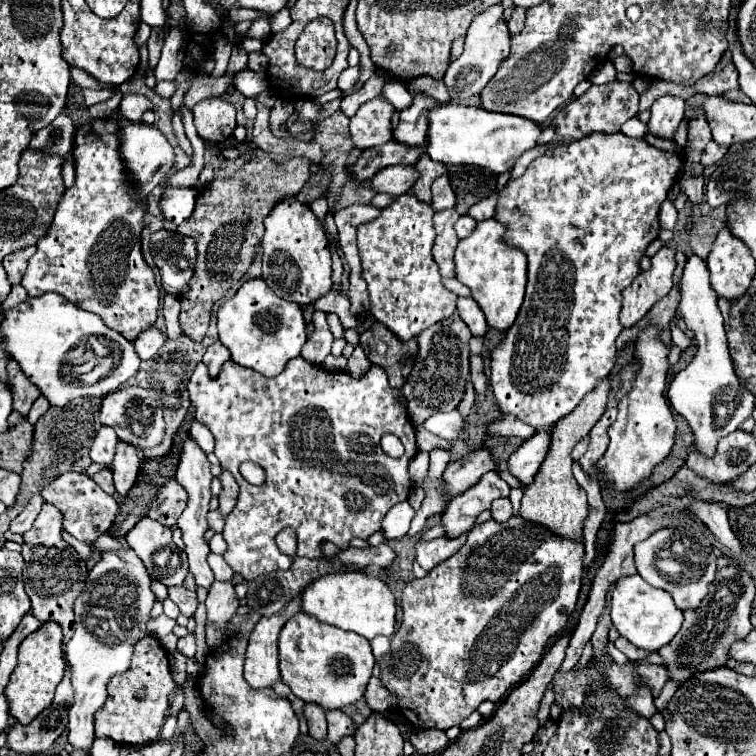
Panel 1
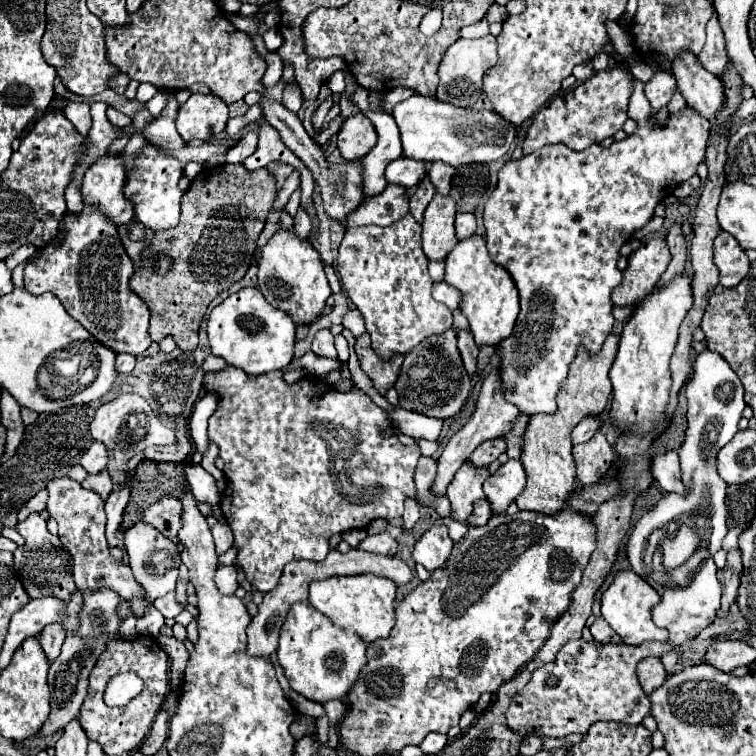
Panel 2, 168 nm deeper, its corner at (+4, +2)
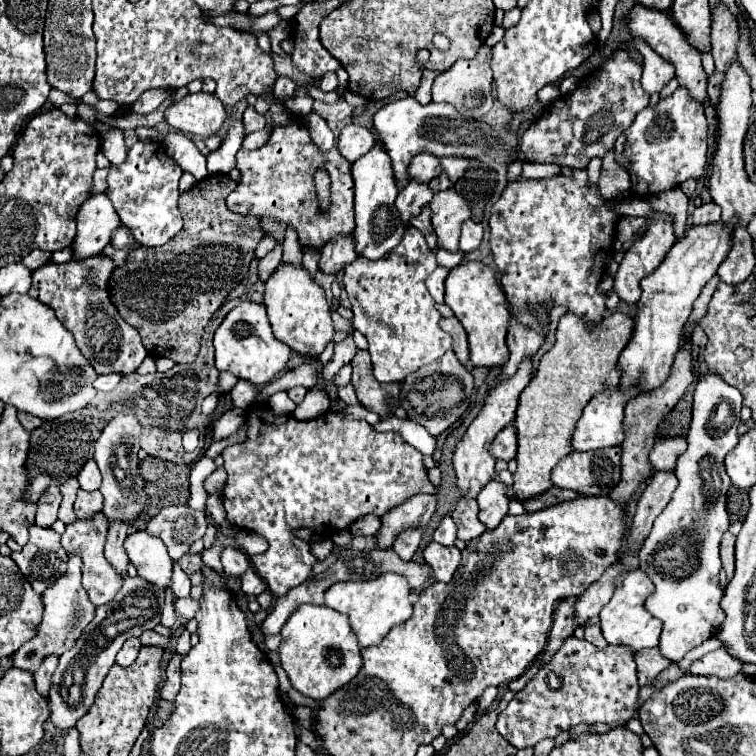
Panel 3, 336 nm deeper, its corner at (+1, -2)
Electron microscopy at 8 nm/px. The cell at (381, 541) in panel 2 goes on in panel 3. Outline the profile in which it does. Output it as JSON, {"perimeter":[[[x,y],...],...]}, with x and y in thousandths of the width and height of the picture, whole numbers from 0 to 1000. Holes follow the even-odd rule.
{"perimeter":[[[540,700],[534,705],[529,705],[529,710],[524,710],[519,726],[534,739],[534,742],[542,742],[545,734],[550,731],[550,726],[556,724],[556,716],[558,716],[558,708],[561,708],[561,700]]]}

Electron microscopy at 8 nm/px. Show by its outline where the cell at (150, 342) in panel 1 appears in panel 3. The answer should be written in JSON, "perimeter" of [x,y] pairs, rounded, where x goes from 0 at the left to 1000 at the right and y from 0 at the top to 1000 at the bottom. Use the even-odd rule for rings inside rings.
{"perimeter":[[[148,493],[148,496],[135,496],[135,499],[130,499],[130,501],[124,504],[127,517],[148,517],[148,515],[159,507],[159,501],[161,501],[161,496],[153,496],[153,493]]]}

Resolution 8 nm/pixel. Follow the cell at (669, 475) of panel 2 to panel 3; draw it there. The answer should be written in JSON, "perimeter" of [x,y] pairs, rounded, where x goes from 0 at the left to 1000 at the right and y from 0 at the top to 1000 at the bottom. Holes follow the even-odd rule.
{"perimeter":[[[868,578],[868,589],[860,599],[860,612],[865,620],[889,623],[894,618],[894,607],[907,597],[907,578]]]}

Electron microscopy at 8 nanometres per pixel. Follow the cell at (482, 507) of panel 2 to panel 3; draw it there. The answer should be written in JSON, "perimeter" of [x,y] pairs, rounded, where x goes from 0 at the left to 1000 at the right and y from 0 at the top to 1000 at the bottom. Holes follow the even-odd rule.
{"perimeter":[[[608,660],[608,665],[598,676],[598,687],[606,697],[606,713],[611,713],[611,716],[622,716],[627,710],[635,710],[643,702],[643,697],[632,689],[630,660]]]}

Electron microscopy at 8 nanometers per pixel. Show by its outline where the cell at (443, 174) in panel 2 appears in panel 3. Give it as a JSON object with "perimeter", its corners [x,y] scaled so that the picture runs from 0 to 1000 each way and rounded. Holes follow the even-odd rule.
{"perimeter":[[[587,208],[587,210],[585,210],[587,229],[595,231],[595,239],[598,239],[598,242],[603,242],[603,239],[614,231],[619,216],[622,216],[622,210],[616,210],[616,208]]]}

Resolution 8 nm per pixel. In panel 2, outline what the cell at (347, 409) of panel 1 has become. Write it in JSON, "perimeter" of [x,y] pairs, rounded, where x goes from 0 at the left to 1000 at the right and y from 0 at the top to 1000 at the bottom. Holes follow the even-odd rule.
{"perimeter":[[[300,483],[298,488],[292,488],[292,493],[271,493],[269,496],[269,512],[274,522],[282,522],[287,528],[287,541],[284,546],[276,552],[276,578],[287,586],[290,591],[290,604],[298,610],[295,626],[300,631],[300,647],[292,652],[292,679],[298,684],[298,689],[303,692],[308,708],[311,708],[311,724],[313,724],[313,747],[321,753],[324,766],[345,784],[358,782],[372,758],[374,750],[385,742],[393,739],[409,739],[409,742],[427,742],[435,731],[435,713],[446,705],[459,705],[462,700],[483,700],[488,694],[488,689],[493,687],[520,687],[520,684],[530,684],[533,681],[533,663],[538,655],[549,657],[549,639],[546,639],[546,626],[552,618],[552,607],[554,607],[554,594],[549,591],[538,591],[528,583],[525,573],[512,575],[509,570],[522,570],[512,546],[499,538],[491,525],[478,517],[475,512],[467,512],[456,520],[433,512],[427,517],[417,517],[419,512],[419,501],[417,499],[401,499],[393,507],[380,507],[374,501],[374,491],[364,491],[364,493],[348,493],[348,496],[327,496],[321,488],[311,488],[308,483]]]}

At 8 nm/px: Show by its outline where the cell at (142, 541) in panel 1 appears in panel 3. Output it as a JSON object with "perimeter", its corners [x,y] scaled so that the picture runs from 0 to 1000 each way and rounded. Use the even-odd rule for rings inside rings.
{"perimeter":[[[180,702],[167,710],[164,726],[183,753],[183,761],[209,776],[220,776],[228,763],[228,739],[220,721],[196,702]]]}

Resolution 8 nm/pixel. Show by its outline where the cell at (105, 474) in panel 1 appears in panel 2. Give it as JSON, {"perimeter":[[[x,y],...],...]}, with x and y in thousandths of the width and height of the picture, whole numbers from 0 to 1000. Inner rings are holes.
{"perimeter":[[[136,620],[134,626],[118,626],[115,634],[107,639],[112,647],[123,647],[126,652],[131,652],[136,660],[144,657],[147,647],[149,647],[149,639],[147,639],[147,631],[144,626]]]}

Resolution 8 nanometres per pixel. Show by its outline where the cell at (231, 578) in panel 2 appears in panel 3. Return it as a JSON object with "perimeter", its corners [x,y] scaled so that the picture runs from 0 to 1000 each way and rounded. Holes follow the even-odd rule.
{"perimeter":[[[304,721],[294,729],[294,747],[296,747],[296,755],[302,763],[317,763],[328,750],[331,750],[331,737],[317,729],[315,724]]]}

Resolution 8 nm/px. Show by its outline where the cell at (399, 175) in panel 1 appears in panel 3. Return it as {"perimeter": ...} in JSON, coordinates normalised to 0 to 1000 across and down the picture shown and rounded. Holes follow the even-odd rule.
{"perimeter":[[[553,202],[545,210],[540,229],[550,239],[569,239],[585,229],[585,218],[579,208],[571,208],[571,202]]]}

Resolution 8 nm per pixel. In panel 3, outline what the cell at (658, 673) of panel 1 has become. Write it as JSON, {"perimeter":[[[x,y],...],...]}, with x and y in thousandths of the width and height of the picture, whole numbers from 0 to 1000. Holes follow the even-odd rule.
{"perimeter":[[[868,856],[839,864],[839,874],[844,882],[844,903],[847,906],[857,906],[860,901],[865,901],[870,896],[870,890],[876,890],[886,880],[886,874],[881,869],[876,869],[876,864]]]}

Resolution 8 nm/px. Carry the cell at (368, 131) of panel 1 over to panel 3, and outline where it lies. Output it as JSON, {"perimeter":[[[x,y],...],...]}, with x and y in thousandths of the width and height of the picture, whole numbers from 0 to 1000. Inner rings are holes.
{"perimeter":[[[458,165],[447,184],[447,200],[460,216],[468,216],[495,194],[495,176],[476,165]]]}

